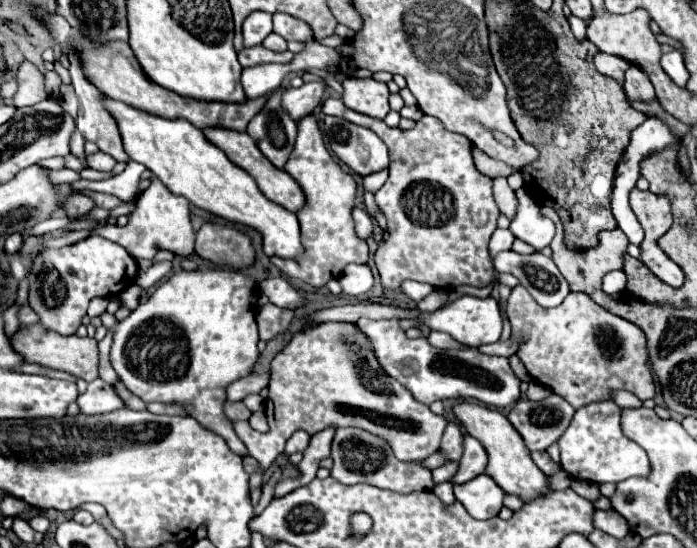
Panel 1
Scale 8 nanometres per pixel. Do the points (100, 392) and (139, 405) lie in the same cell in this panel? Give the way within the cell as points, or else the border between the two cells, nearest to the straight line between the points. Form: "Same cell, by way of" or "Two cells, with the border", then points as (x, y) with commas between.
Two cells, with the border (114, 386), (114, 388), (116, 388), (116, 394), (118, 394), (118, 396), (120, 396), (120, 398), (124, 400), (124, 405), (126, 406), (126, 408)

